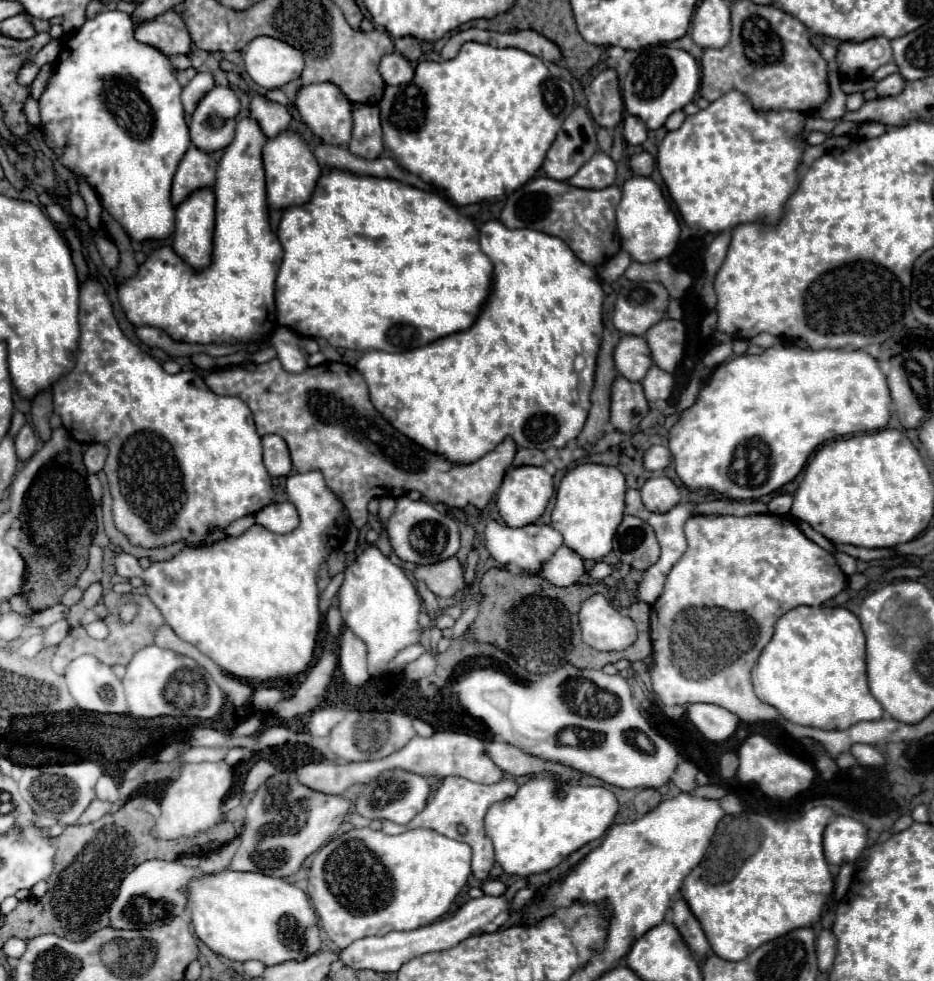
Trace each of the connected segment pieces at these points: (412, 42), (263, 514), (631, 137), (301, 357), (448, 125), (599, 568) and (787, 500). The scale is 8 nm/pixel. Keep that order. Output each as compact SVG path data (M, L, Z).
M401 37L401 39L393 39L395 43L395 51L401 53L405 59L409 61L417 61L421 55L421 45L417 39L413 37Z
M271 503L255 515L255 521L271 533L287 535L299 527L299 513L293 503Z
M627 115L627 117L625 117L623 135L625 135L627 143L631 143L631 145L641 145L641 143L647 139L647 127L645 127L645 123L641 123L641 119L637 119L637 117L633 117L633 115Z
M281 327L273 335L273 347L285 371L303 373L307 369L307 357L297 345L297 333L289 327Z
M473 41L465 43L455 59L419 63L413 83L385 87L379 103L386 154L425 183L441 187L443 195L459 207L497 203L533 179L573 107L571 85L555 77L535 55Z
M597 561L589 573L591 573L595 579L601 581L601 579L605 579L605 577L609 577L609 575L613 573L613 567L607 565L607 563L603 563L603 561Z
M783 493L783 495L775 495L771 501L769 501L769 511L775 513L775 515L787 515L789 509L791 509L791 503L793 503L793 497Z

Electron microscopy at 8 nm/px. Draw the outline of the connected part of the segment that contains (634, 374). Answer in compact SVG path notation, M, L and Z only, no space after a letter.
M623 335L615 349L615 367L629 381L643 381L649 367L653 365L653 357L649 345L643 337Z

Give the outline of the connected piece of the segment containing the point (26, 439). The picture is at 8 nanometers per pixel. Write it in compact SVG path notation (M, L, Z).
M25 425L25 427L19 431L17 439L15 439L15 451L17 451L19 461L27 461L27 459L33 455L35 445L37 445L35 433L33 433L33 429L31 429L29 425Z

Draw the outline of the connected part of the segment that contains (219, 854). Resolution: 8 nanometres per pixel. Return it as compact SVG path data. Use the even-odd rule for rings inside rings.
M235 837L233 841L229 841L227 845L223 845L221 849L209 853L207 857L203 857L199 861L199 869L203 871L203 875L215 875L215 873L221 873L229 867L235 851L239 847L239 837Z

